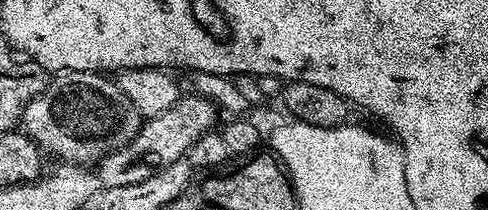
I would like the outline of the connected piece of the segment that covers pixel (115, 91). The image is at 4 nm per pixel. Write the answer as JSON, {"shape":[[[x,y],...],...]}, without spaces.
{"shape":[[[71,69],[54,77],[38,97],[27,103],[23,118],[24,132],[46,154],[54,153],[62,162],[89,167],[102,161],[106,153],[123,147],[141,130],[141,114],[119,91],[116,80],[108,81],[104,72]]]}

